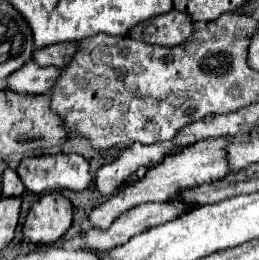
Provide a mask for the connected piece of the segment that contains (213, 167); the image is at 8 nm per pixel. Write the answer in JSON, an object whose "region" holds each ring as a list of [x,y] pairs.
{"region":[[[226,136],[208,138],[208,140],[200,140],[184,150],[180,150],[178,154],[168,154],[158,166],[150,168],[142,180],[138,180],[132,186],[126,186],[122,192],[114,194],[110,200],[106,200],[98,208],[94,208],[90,214],[92,226],[108,228],[114,218],[118,218],[124,210],[130,210],[132,206],[138,206],[142,202],[168,202],[168,200],[174,200],[178,190],[182,190],[182,188],[194,188],[200,184],[218,182],[220,178],[234,174],[236,170],[228,170],[228,160],[224,158],[224,146],[228,146],[228,142],[230,142],[230,138],[226,138]]]}

